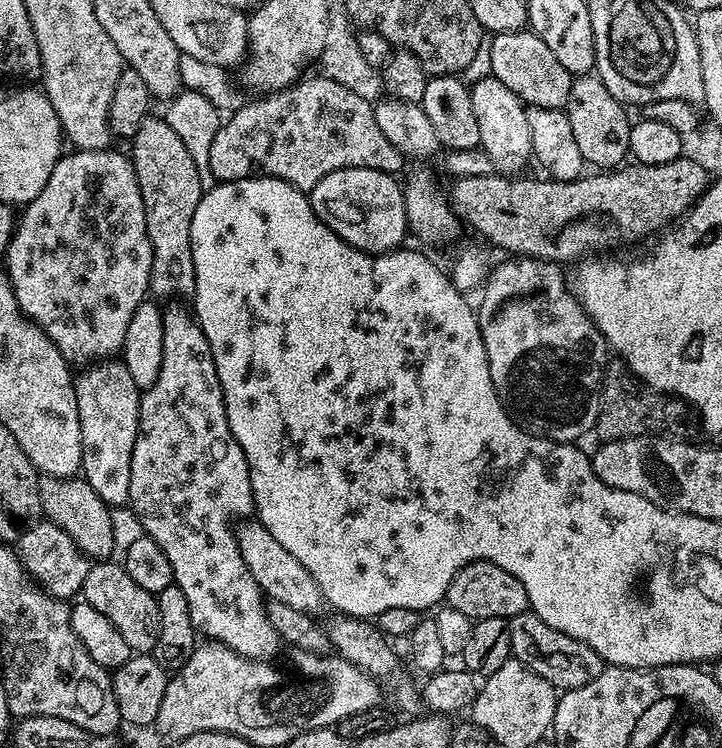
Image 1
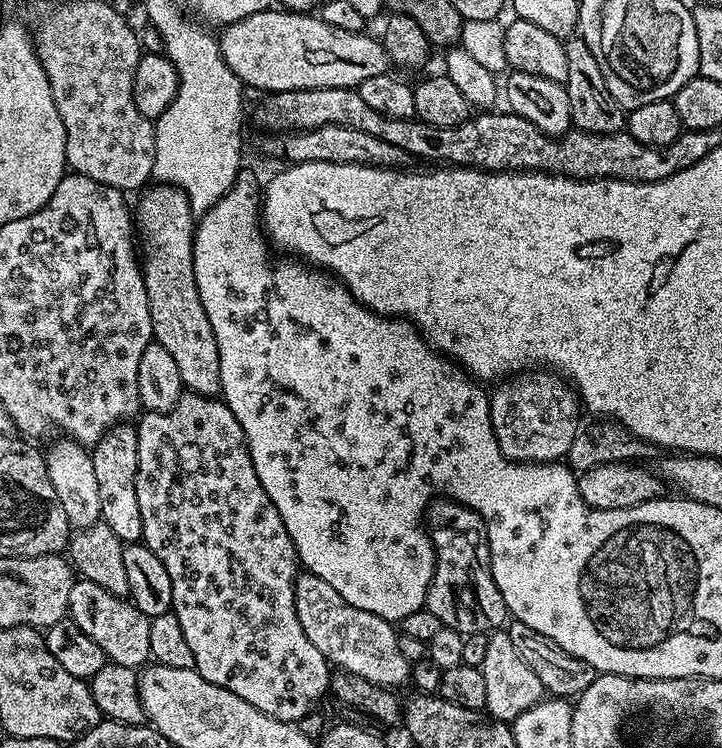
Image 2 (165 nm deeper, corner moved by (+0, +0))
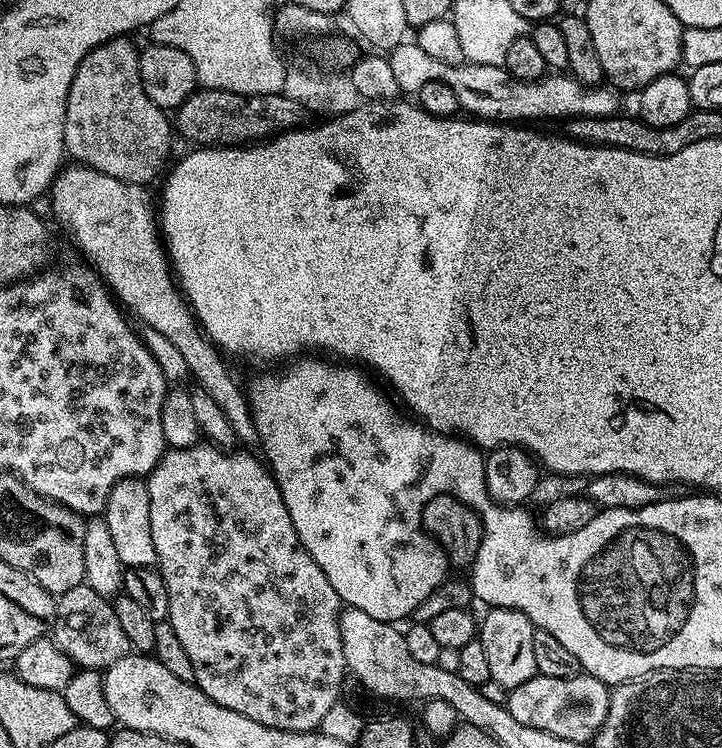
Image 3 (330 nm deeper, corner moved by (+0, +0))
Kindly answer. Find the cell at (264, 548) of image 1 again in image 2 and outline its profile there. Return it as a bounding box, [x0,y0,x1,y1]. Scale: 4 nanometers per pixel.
[294,571,410,689]

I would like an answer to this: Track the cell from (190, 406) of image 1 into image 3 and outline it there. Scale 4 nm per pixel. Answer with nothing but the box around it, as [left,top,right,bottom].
[146,442,346,732]

